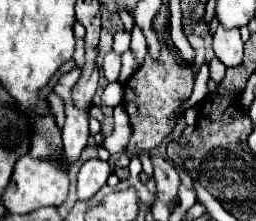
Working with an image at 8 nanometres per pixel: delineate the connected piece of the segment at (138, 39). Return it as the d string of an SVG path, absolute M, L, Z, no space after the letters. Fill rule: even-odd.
M136 23L131 33L130 48L136 56L136 60L138 60L138 66L142 66L147 53L147 45L145 37Z

